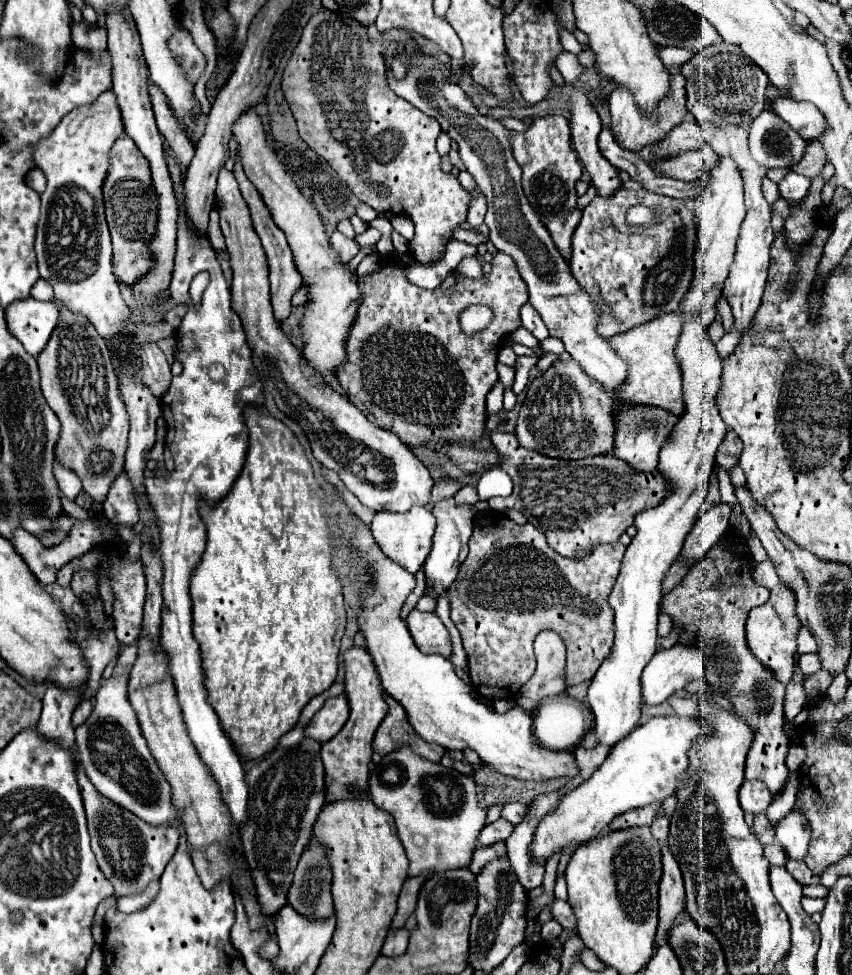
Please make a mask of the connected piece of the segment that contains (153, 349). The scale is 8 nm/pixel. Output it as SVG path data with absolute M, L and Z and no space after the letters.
M155 342L141 344L135 348L137 348L137 356L141 358L141 364L143 364L143 368L139 372L139 380L143 380L143 384L153 394L165 394L171 384L171 378L173 378L165 354L157 348Z

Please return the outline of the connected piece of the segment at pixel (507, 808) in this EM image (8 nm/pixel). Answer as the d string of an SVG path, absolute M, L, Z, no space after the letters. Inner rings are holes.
M521 802L505 804L505 806L503 806L503 812L501 812L501 816L507 818L507 820L509 820L511 824L515 824L515 826L525 818L525 814L529 814L529 806L527 806L527 804L521 804Z

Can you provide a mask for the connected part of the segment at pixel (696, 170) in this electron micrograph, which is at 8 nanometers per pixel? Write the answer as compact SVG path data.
M703 144L701 150L693 152L681 152L675 158L667 158L665 162L659 160L655 162L655 172L660 176L669 176L677 180L697 180L703 170L711 170L717 164L717 154L709 144Z

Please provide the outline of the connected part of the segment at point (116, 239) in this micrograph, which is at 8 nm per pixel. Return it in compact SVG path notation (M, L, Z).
M121 136L115 146L111 148L111 168L103 186L105 194L105 214L107 214L107 224L111 230L111 240L113 240L113 274L119 284L125 284L127 288L133 288L137 280L147 276L153 268L153 252L149 250L149 240L157 232L157 194L151 182L151 168L147 158L141 154L141 150L135 146L135 142L129 136Z

